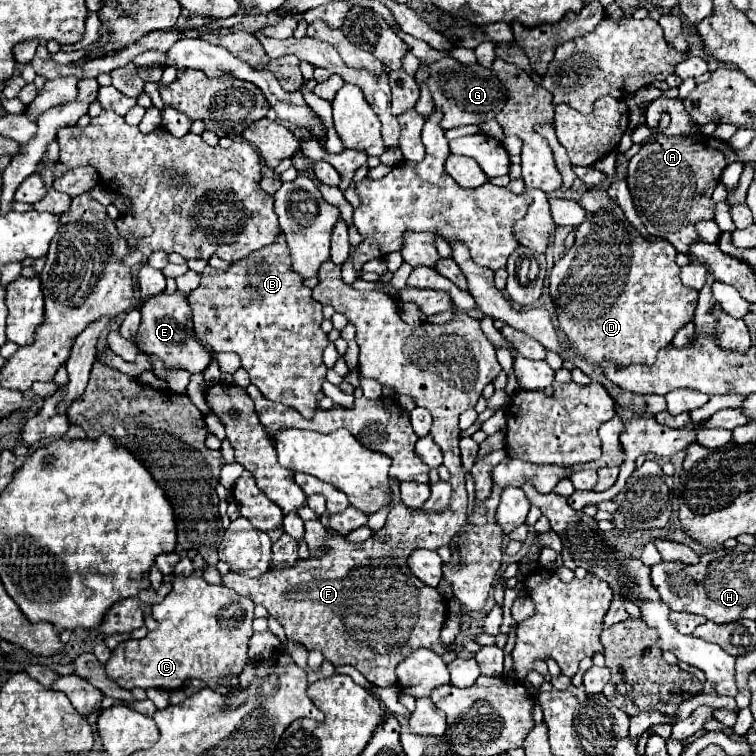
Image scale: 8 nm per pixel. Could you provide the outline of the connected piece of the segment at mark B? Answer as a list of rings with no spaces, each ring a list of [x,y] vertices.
[[[280,232],[276,242],[260,252],[238,260],[222,272],[206,266],[202,282],[190,292],[192,320],[196,336],[210,344],[214,352],[236,352],[252,384],[272,402],[296,408],[304,418],[312,418],[318,406],[316,394],[326,378],[322,352],[328,338],[322,332],[322,304],[312,298],[312,290],[288,268],[288,246]]]

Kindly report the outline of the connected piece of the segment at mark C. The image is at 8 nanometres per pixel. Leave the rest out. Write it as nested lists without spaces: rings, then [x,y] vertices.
[[[200,576],[174,578],[172,592],[156,606],[152,616],[158,622],[156,632],[142,640],[120,642],[110,660],[106,674],[122,688],[162,688],[178,690],[186,680],[204,680],[216,692],[238,688],[238,674],[244,670],[248,656],[246,644],[252,636],[254,602],[232,592],[230,588],[208,584]]]

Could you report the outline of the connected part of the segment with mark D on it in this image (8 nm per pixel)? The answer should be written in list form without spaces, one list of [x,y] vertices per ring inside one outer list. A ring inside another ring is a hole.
[[[588,190],[578,202],[588,208],[588,220],[578,226],[574,246],[550,272],[550,296],[558,312],[560,330],[566,334],[570,348],[592,364],[608,360],[618,366],[650,366],[658,350],[672,344],[678,328],[694,320],[698,292],[682,284],[680,266],[674,262],[676,248],[660,238],[642,240],[640,232],[624,220],[624,212],[604,190]]]

